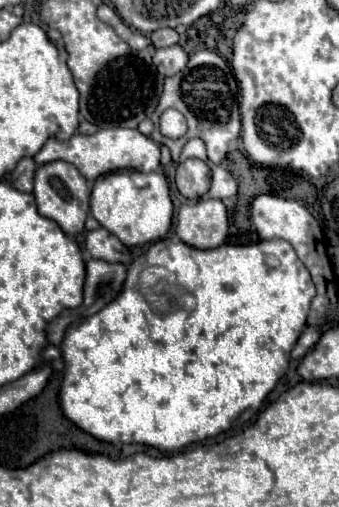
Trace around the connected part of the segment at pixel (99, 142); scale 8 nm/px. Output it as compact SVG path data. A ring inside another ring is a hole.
M104 128L104 130L98 130L92 136L74 134L66 142L50 138L42 146L42 150L34 156L34 162L38 166L42 166L42 164L48 164L48 162L54 162L54 160L64 160L64 162L74 164L86 180L94 182L98 176L114 172L114 170L138 170L138 172L158 170L158 166L160 166L160 148L148 136L140 134L138 130Z

